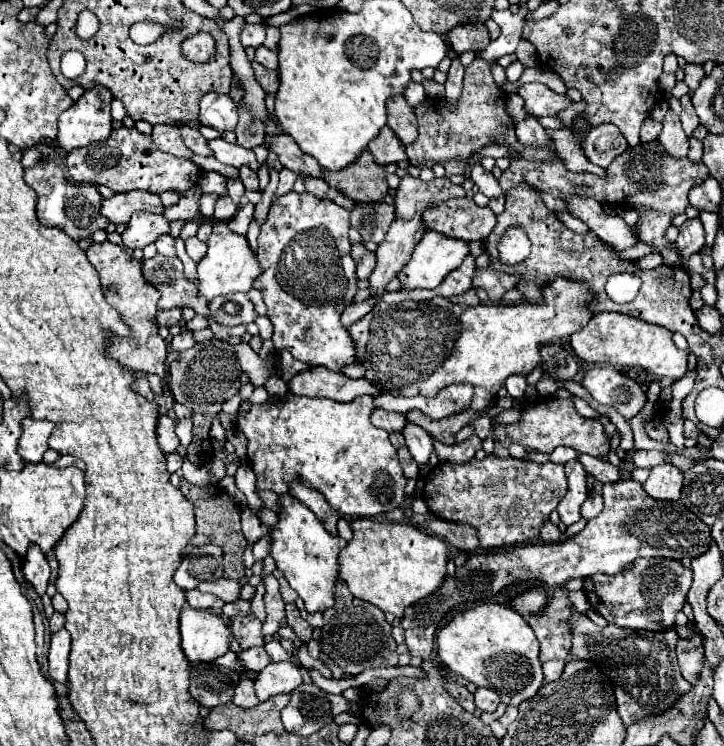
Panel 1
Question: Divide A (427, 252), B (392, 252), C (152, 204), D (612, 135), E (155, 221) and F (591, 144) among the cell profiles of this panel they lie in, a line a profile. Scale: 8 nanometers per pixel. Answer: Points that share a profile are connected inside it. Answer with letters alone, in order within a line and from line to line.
A
B
C
D F
E

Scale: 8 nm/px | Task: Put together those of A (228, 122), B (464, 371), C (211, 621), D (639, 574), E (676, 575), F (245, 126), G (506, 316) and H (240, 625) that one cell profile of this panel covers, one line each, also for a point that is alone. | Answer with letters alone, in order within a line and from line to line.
A
B G
C
D E
F
H

